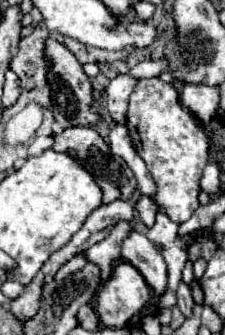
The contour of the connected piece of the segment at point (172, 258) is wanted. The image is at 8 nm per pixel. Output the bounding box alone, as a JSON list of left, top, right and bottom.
[147,210,187,308]

